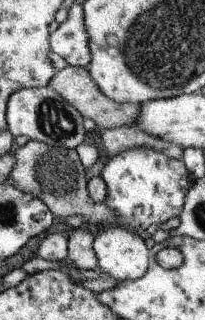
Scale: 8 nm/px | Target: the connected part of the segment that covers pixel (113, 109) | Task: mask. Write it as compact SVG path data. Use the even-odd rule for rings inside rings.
M66 65L65 68L59 69L57 73L54 73L48 85L82 117L93 121L97 128L103 127L105 129L107 127L107 129L111 129L119 126L131 126L137 113L139 113L139 104L115 103L111 99L107 99L93 84L86 69L80 66Z

